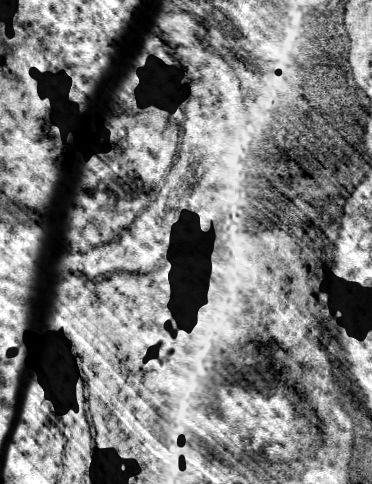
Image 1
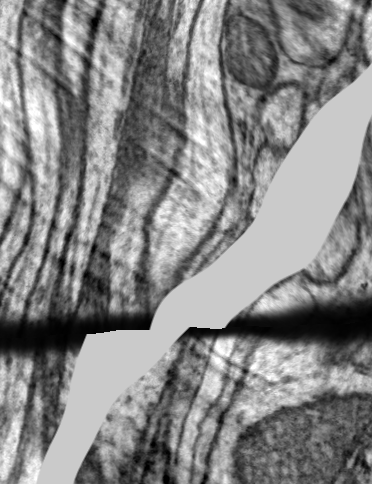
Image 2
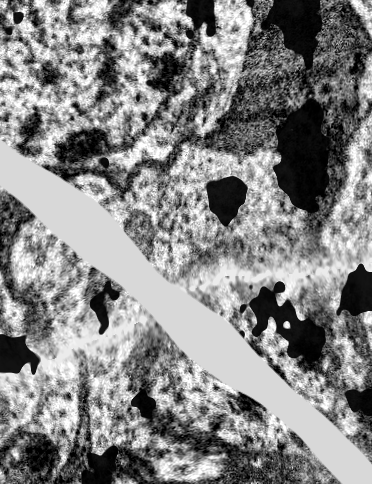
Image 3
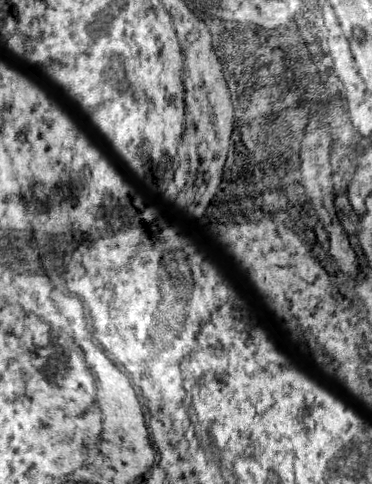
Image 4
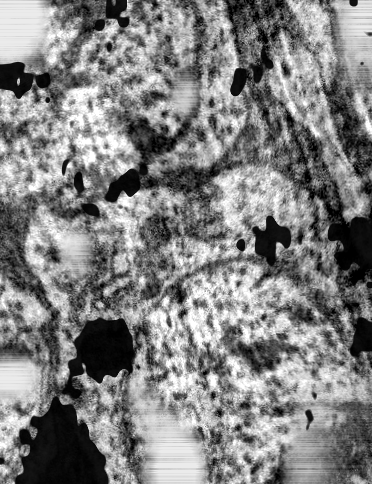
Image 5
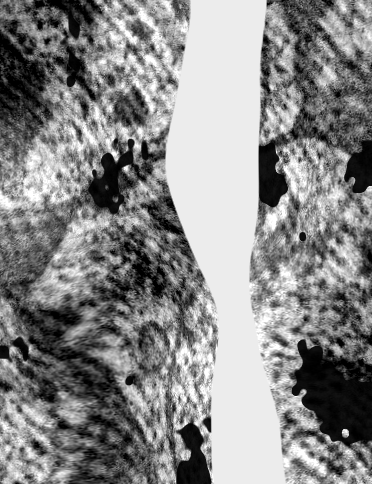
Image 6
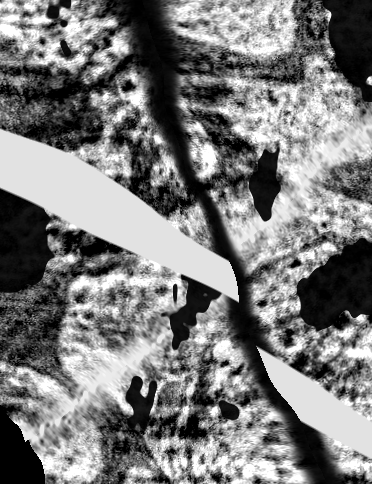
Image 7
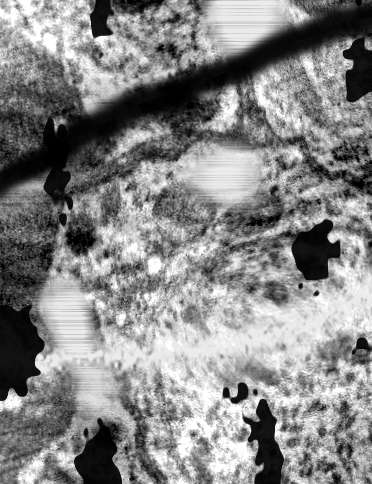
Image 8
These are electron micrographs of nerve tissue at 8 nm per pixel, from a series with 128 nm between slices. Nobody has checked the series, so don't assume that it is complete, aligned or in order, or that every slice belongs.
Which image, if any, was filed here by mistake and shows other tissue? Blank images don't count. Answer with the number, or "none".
2

